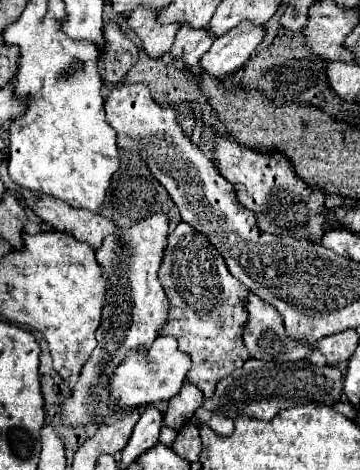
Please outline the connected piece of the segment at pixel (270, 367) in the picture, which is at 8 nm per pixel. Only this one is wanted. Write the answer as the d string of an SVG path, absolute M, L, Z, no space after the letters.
M251 358L237 368L233 376L227 376L217 384L215 396L205 398L203 406L195 412L195 418L219 436L229 436L233 432L233 422L243 414L259 420L273 420L285 408L301 404L333 406L339 402L341 392L343 374L335 366L315 366L309 362L261 362Z

